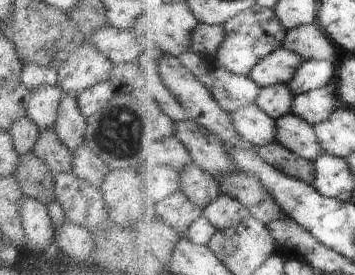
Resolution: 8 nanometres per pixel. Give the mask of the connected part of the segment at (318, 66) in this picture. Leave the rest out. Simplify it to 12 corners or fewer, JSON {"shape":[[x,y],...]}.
{"shape":[[305,61],[290,82],[299,96],[337,79],[332,61]]}

